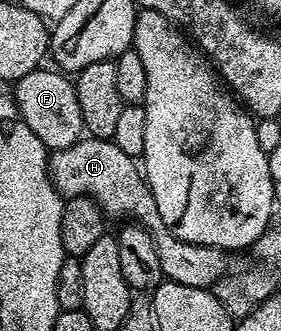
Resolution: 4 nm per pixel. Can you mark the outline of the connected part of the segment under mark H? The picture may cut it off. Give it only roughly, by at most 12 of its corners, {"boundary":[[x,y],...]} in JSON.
{"boundary":[[86,136],[49,154],[62,198],[89,197],[106,218],[153,236],[166,279],[212,290],[222,250],[163,223],[138,162]]}

